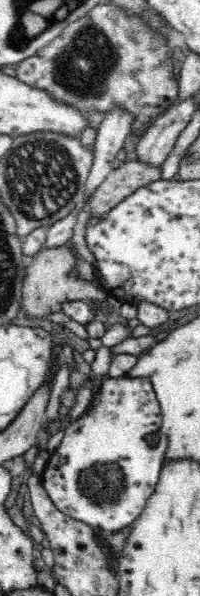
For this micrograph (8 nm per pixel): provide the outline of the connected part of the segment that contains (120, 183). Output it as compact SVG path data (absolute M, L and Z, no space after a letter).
M137 159L134 162L123 162L119 168L107 175L90 198L92 218L105 216L113 206L123 202L135 190L159 180L161 167L149 167Z

